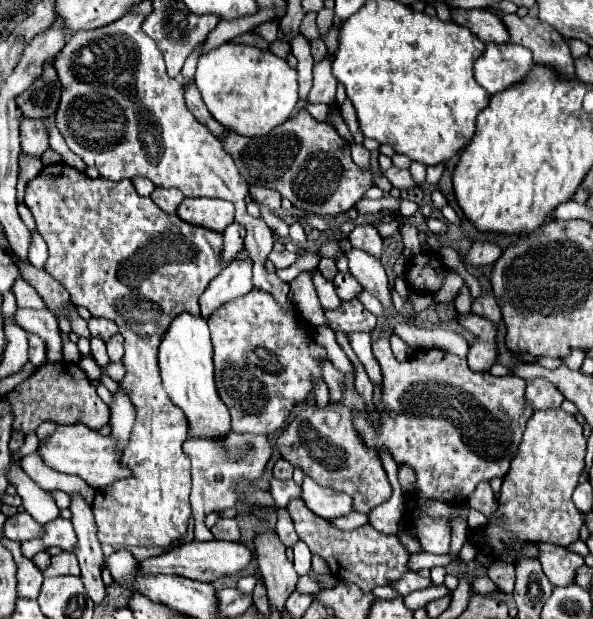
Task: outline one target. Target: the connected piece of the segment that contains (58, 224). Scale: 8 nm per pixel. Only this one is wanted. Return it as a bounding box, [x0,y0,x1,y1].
[25,162,223,550]

